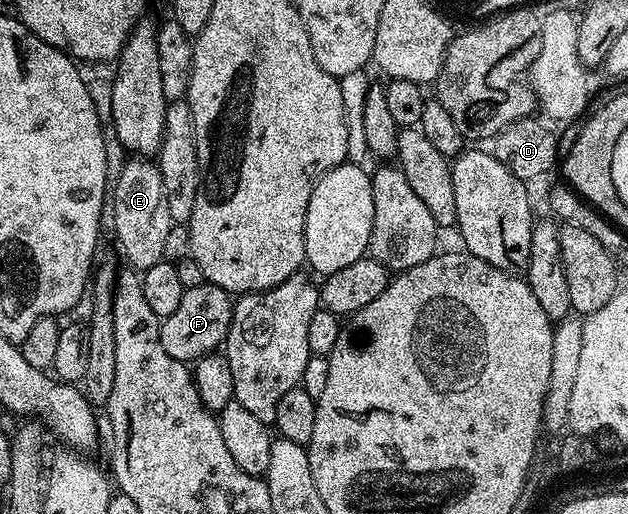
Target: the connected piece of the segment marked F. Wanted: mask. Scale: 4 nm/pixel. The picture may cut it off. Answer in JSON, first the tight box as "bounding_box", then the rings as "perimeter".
{"bounding_box":[159,282,234,362],"perimeter":[[[205,282],[201,286],[184,288],[177,310],[162,317],[159,325],[161,346],[165,346],[165,354],[169,354],[169,358],[194,362],[222,349],[229,334],[234,309],[232,293],[226,292],[221,286]]]}

